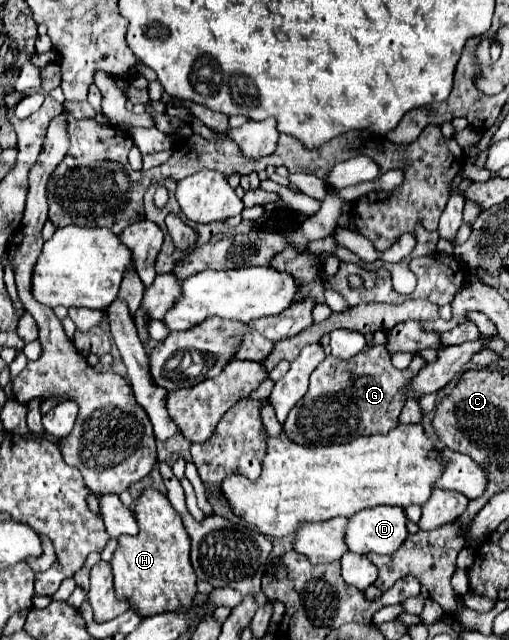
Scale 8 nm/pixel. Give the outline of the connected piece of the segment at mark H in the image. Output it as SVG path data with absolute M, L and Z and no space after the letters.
M153 487L141 491L139 499L133 501L131 511L137 519L139 533L135 537L121 535L111 561L117 597L127 597L143 617L193 605L197 577L189 561L189 537L181 515L173 509L169 499Z

